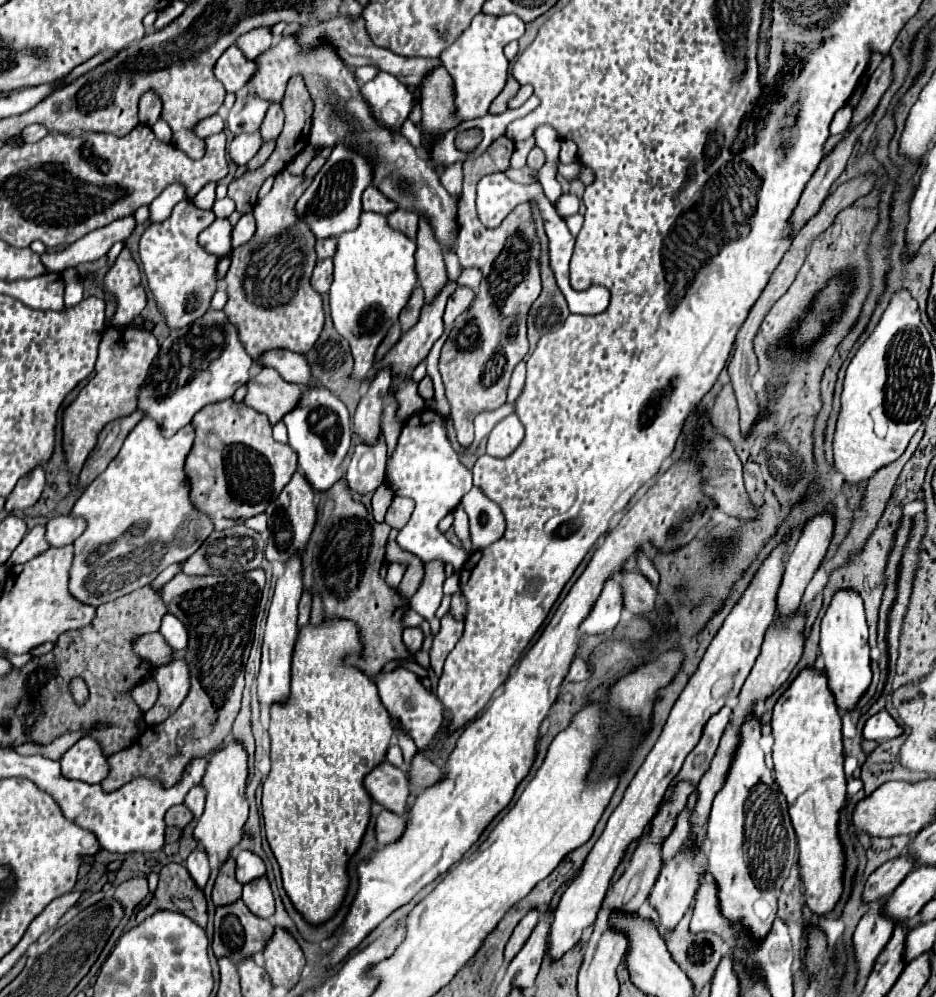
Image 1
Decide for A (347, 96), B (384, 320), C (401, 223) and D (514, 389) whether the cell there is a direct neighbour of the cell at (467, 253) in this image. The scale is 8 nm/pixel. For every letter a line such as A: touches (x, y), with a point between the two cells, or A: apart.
A: touches (458, 224)
B: apart
C: apart
D: touches (509, 380)

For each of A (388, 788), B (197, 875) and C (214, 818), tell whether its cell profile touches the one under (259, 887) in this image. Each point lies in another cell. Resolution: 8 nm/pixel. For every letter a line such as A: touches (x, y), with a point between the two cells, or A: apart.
A: apart
B: apart
C: apart

